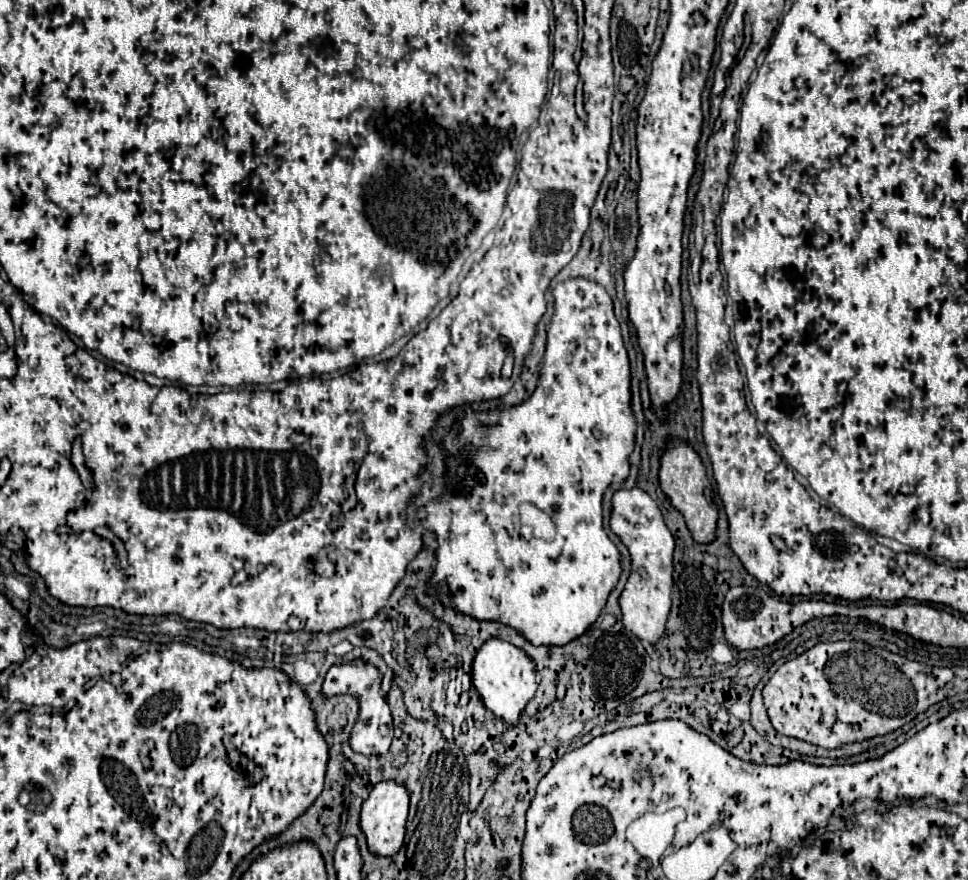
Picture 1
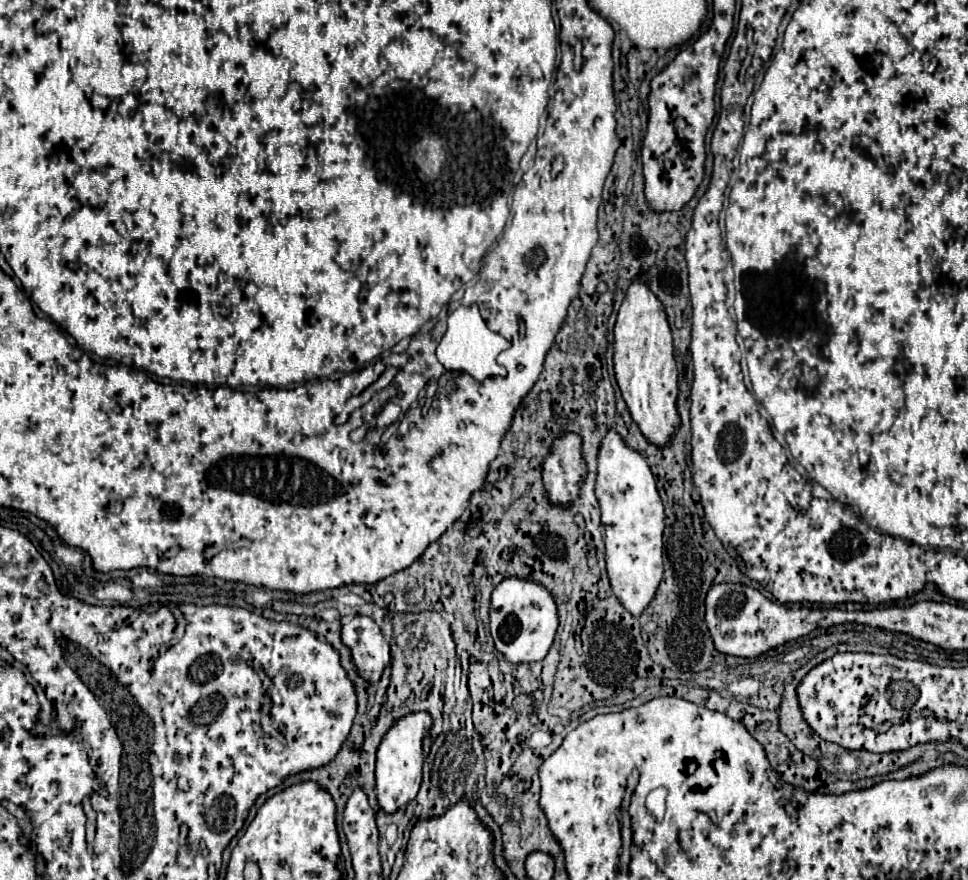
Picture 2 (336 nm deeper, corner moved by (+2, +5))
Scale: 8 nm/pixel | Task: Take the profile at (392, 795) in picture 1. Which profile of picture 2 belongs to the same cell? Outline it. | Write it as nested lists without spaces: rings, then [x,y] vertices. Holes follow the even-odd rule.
[[[414,713],[402,717],[382,739],[376,757],[376,789],[378,789],[378,805],[384,813],[396,813],[414,801],[420,783],[422,783],[422,739],[430,727],[428,713]]]

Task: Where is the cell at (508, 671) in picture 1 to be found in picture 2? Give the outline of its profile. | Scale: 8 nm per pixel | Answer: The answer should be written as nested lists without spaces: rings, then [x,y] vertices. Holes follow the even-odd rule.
[[[508,577],[494,589],[490,601],[490,633],[496,651],[512,665],[542,661],[554,641],[556,627],[556,603],[548,589],[542,585],[518,577]]]

